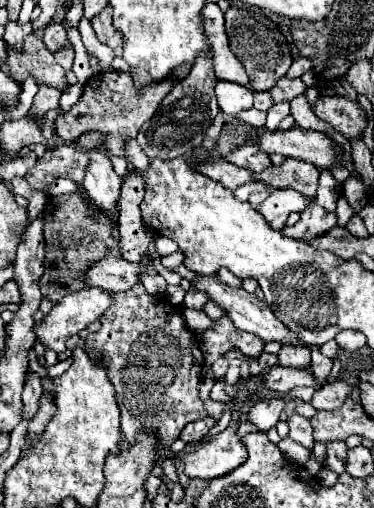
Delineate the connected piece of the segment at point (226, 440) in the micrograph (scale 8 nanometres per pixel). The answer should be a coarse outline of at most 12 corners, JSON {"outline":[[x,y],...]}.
{"outline":[[224,430],[178,452],[188,478],[210,480],[240,466],[240,438]]}

